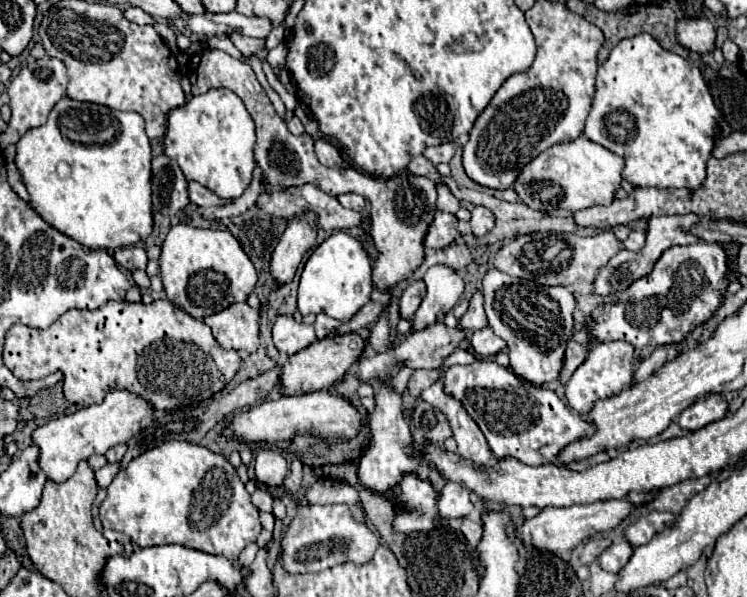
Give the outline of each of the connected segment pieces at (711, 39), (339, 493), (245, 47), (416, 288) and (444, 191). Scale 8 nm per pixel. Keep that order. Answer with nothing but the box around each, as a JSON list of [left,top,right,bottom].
[[677,19,715,53],[307,478,363,519],[229,33,265,55],[399,281,425,319],[437,185,459,213]]

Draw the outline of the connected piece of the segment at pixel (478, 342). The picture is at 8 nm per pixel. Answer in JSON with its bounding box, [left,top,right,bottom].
[471,329,505,357]

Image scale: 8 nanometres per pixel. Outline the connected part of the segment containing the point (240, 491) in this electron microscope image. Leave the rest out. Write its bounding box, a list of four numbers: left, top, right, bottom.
[99,441,261,561]

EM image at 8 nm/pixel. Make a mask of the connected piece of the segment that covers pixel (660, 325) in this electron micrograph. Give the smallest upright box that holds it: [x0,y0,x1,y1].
[591,241,729,359]

